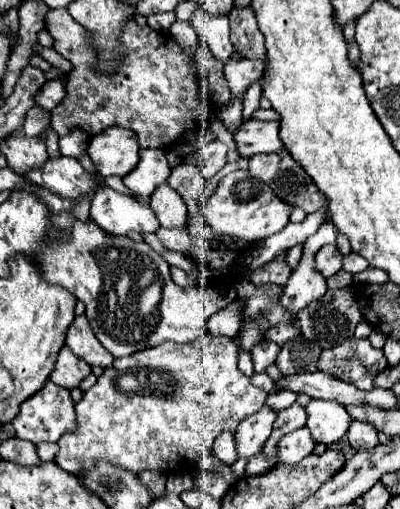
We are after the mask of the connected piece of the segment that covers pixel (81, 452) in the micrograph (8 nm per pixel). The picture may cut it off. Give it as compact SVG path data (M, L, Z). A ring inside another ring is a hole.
M208 334L196 338L196 342L164 342L156 348L116 358L76 404L76 430L60 438L60 450L54 458L56 464L70 474L78 474L82 470L92 470L96 458L104 458L114 466L140 474L142 470L166 472L198 462L204 450L212 450L212 442L220 432L234 432L246 416L256 414L264 406L268 396L262 388L252 386L250 378L238 370L236 360L238 346L232 338Z

